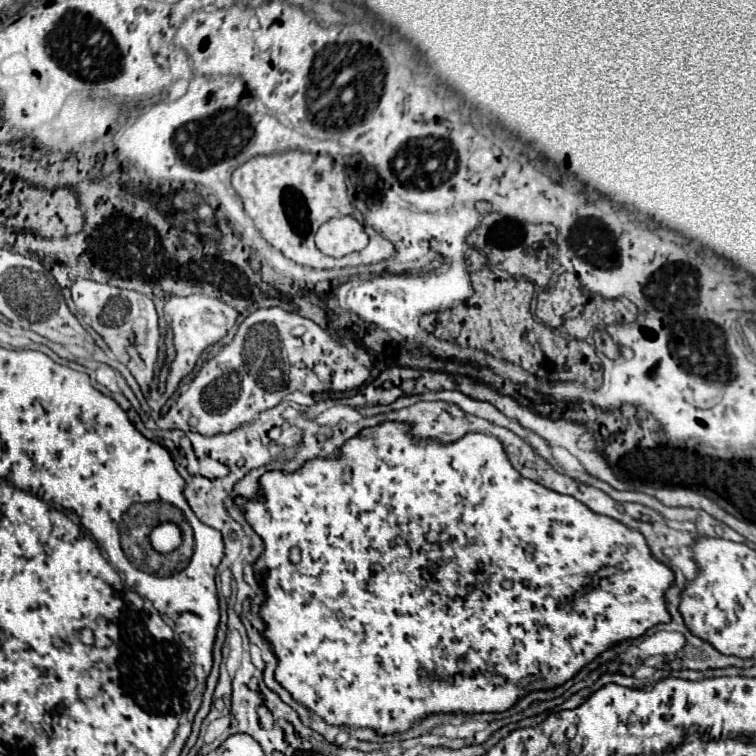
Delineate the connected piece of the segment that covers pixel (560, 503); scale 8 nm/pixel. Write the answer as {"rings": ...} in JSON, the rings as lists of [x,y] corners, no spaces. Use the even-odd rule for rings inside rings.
{"rings":[[[390,420],[388,424],[376,424],[376,428],[364,428],[360,436],[346,440],[332,458],[312,458],[294,472],[264,472],[258,478],[258,488],[264,500],[236,496],[234,504],[242,508],[246,522],[264,542],[264,552],[254,562],[254,574],[266,592],[266,600],[260,606],[260,618],[264,622],[262,636],[272,644],[274,656],[278,658],[274,678],[296,702],[316,712],[330,726],[374,728],[376,734],[388,736],[406,732],[412,724],[430,714],[506,712],[534,690],[562,686],[614,644],[640,638],[652,626],[672,620],[666,608],[666,590],[674,584],[674,572],[648,552],[644,536],[610,516],[592,512],[574,496],[552,492],[550,488],[520,476],[520,472],[512,468],[504,444],[496,436],[484,432],[468,432],[468,436],[452,440],[452,444],[440,444],[440,440],[416,440],[408,432],[408,424]],[[468,538],[474,540],[472,546],[468,545]],[[528,544],[534,544],[532,560],[526,560],[524,554]],[[294,546],[300,548],[302,560],[300,564],[290,566],[288,556]],[[432,560],[440,560],[436,578],[428,578],[426,574],[426,566],[430,566]],[[372,562],[382,562],[384,570],[372,574]],[[466,584],[474,584],[474,592],[464,600]],[[422,656],[434,656],[434,670],[428,672],[428,666],[422,664]]]}

